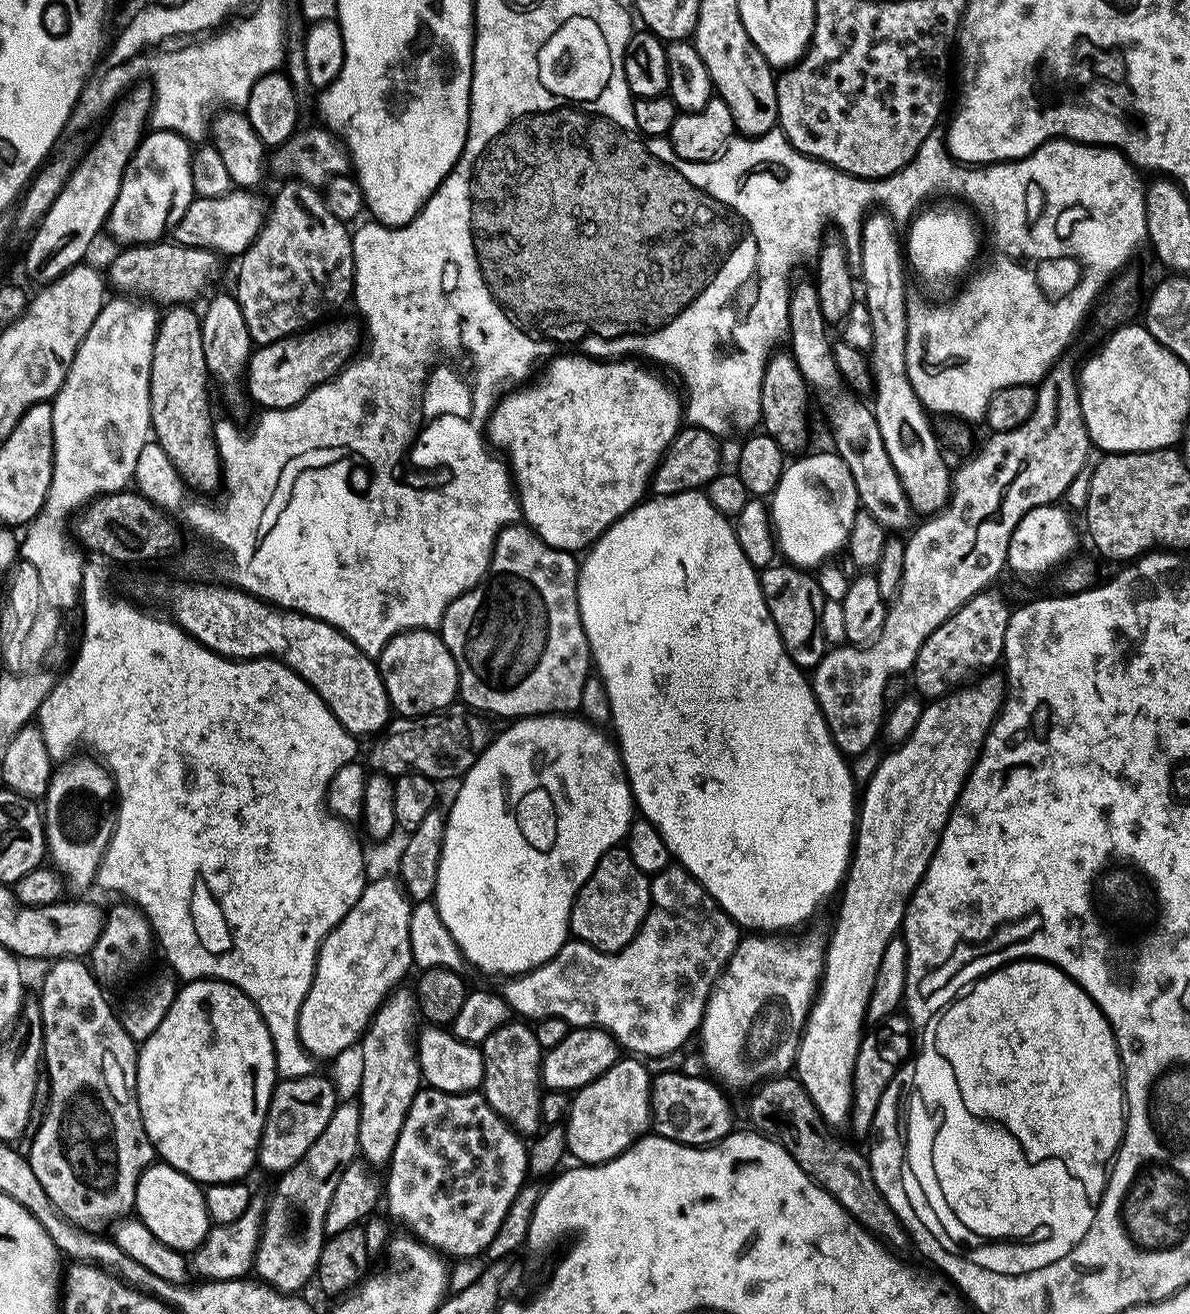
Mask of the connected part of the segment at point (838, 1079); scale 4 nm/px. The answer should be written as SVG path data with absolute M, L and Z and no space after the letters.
M985 674L967 686L957 688L955 692L931 701L918 718L918 726L914 726L904 743L892 750L889 756L888 753L881 755L876 773L867 777L865 784L868 785L865 788L863 785L852 862L838 896L840 909L836 912L836 929L832 937L829 935L826 940L824 973L820 976L820 987L804 1023L794 1065L796 1079L810 1094L818 1114L829 1126L847 1125L850 1120L854 1064L866 1031L868 1003L870 994L874 994L874 982L882 966L882 953L904 927L908 903L924 879L930 858L940 845L940 835L952 813L952 807L964 789L966 778L980 759L988 731L1004 706L1006 680L1003 675L996 675Z

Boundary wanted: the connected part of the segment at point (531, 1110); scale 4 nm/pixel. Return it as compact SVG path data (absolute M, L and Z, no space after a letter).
M509 1022L502 1025L482 1045L484 1053L484 1083L482 1095L488 1105L504 1120L507 1120L521 1136L532 1138L541 1131L540 1098L540 1061L542 1049L536 1029L528 1022Z

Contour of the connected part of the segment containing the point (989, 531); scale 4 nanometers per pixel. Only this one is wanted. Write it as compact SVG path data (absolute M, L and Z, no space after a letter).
M1057 363L1039 384L1035 385L1036 401L1034 410L1022 426L1005 432L992 432L989 440L961 466L952 477L952 494L948 505L915 525L904 540L906 562L902 566L902 582L894 599L888 604L886 622L873 644L863 646L829 647L816 663L810 676L810 683L820 712L826 718L830 734L845 757L854 758L858 753L877 743L882 732L882 721L886 715L884 691L886 682L892 676L911 673L912 663L922 650L922 642L953 616L970 598L985 591L996 580L1000 571L1005 571L1008 563L1010 534L1014 526L1022 522L1030 510L1043 504L1055 504L1065 495L1075 476L1089 463L1090 441L1086 422L1082 418L1082 402L1078 372L1075 367Z

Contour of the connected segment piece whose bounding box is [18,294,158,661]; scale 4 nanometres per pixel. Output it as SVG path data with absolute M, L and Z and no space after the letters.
M124 294L115 298L117 300L105 299L98 318L94 318L94 326L86 330L86 338L74 354L74 362L62 386L50 401L54 418L54 470L50 490L42 510L23 529L24 536L22 532L18 544L19 559L32 567L29 569L40 581L44 605L26 638L24 653L29 661L40 660L51 650L62 624L60 610L66 610L75 603L77 605L80 600L86 567L85 553L70 531L70 521L97 496L125 491L133 483L142 446L150 443L150 358L154 354L158 312L151 303L140 298L129 298Z

